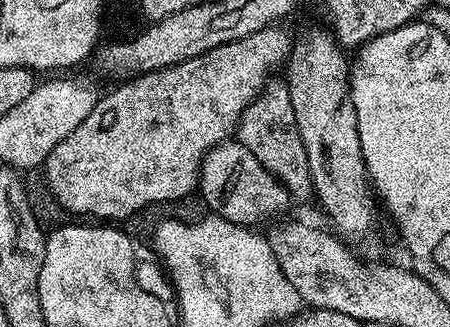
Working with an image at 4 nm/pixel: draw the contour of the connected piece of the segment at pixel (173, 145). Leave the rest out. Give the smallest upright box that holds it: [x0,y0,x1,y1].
[43,24,294,220]

